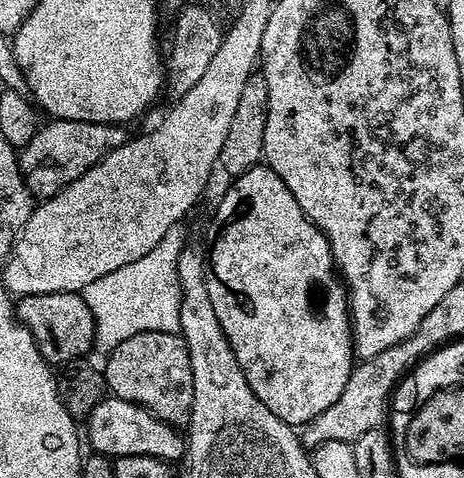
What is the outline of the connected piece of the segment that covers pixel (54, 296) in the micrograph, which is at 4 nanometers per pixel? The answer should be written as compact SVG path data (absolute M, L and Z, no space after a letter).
M46 293L19 297L17 301L19 324L23 325L35 337L41 355L47 364L60 367L66 361L78 362L87 352L92 352L95 344L95 324L93 311L85 303L83 296L77 293Z

